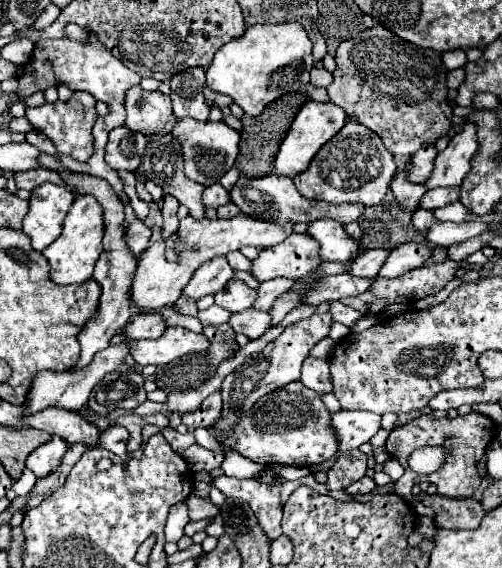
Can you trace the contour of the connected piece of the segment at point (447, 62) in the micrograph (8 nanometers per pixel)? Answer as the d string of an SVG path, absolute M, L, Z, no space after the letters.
M462 49L444 51L444 53L442 53L442 61L444 61L444 67L446 67L448 71L452 71L452 69L458 69L458 67L462 67L462 65L466 63L466 53L464 53Z

